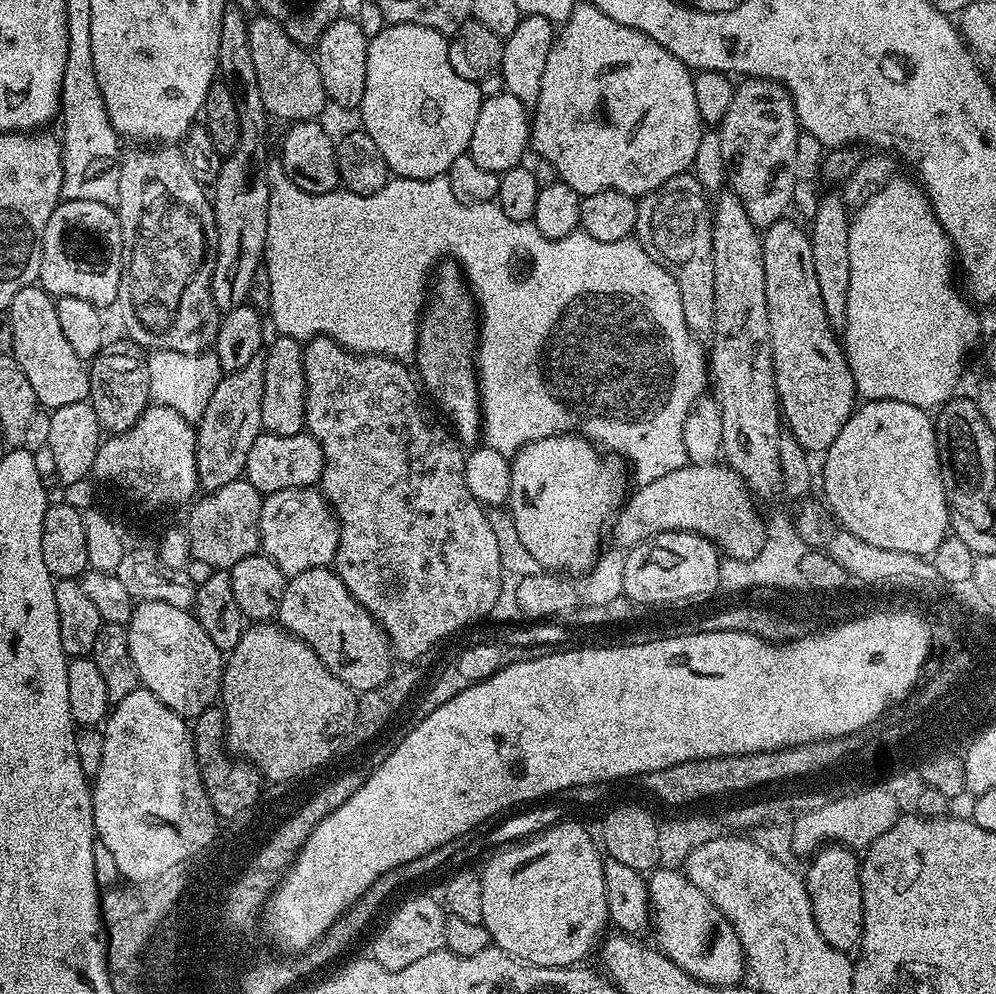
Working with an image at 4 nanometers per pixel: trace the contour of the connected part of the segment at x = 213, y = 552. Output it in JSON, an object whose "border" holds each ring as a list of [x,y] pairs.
{"border":[[[243,478],[226,482],[226,486],[201,495],[191,505],[192,513],[186,525],[191,559],[205,564],[208,570],[230,570],[242,562],[242,558],[257,555],[260,552],[260,515],[263,505],[264,496]]]}

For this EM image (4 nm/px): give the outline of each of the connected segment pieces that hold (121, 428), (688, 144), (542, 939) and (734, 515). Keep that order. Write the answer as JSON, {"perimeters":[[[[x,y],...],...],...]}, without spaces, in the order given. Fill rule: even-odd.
{"perimeters":[[[[121,338],[105,343],[97,356],[93,356],[88,364],[88,403],[92,405],[94,414],[98,414],[98,422],[105,433],[115,434],[130,430],[134,422],[148,408],[150,403],[150,374],[145,349],[133,340]]],[[[591,2],[577,3],[567,20],[563,21],[561,28],[564,29],[561,32],[559,29],[558,35],[553,39],[550,58],[546,58],[546,70],[542,73],[542,88],[530,116],[531,147],[554,165],[559,183],[570,185],[575,192],[580,193],[581,197],[598,194],[598,190],[613,188],[627,196],[639,198],[645,196],[650,190],[662,186],[662,182],[689,171],[695,162],[699,139],[705,131],[698,114],[698,101],[694,98],[693,73],[690,69],[678,58],[674,58],[674,54],[670,54],[666,46],[654,42],[654,38],[630,26],[622,26],[622,22],[614,22],[614,18],[602,14],[602,10],[595,8]]],[[[565,819],[563,822],[554,824],[545,829],[539,835],[525,839],[523,842],[513,843],[505,847],[497,856],[492,856],[488,860],[488,865],[482,868],[480,872],[480,881],[482,882],[482,924],[488,931],[488,939],[495,947],[506,950],[508,956],[513,956],[519,960],[524,960],[527,964],[534,966],[554,966],[555,968],[571,968],[579,965],[588,955],[597,951],[598,945],[605,939],[606,931],[604,927],[609,927],[608,907],[606,906],[606,878],[604,877],[604,861],[601,849],[597,841],[580,824]]],[[[689,462],[678,470],[670,470],[670,474],[662,474],[662,478],[654,478],[654,482],[639,485],[635,490],[637,492],[633,496],[631,493],[615,513],[614,523],[610,528],[610,536],[612,532],[613,538],[621,544],[621,549],[627,550],[646,540],[653,540],[659,532],[696,532],[719,545],[729,557],[752,562],[764,544],[765,517],[760,517],[760,512],[756,509],[757,501],[748,491],[744,479],[729,468],[727,463]]]]}

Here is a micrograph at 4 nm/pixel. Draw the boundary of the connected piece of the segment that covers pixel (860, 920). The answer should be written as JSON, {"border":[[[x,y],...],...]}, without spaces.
{"border":[[[824,846],[811,857],[810,863],[806,883],[818,934],[822,934],[822,938],[826,938],[826,942],[838,951],[851,953],[859,945],[864,929],[864,903],[857,853],[843,846]]]}

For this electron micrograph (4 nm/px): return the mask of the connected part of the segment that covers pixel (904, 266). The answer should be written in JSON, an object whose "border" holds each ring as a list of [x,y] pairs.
{"border":[[[893,178],[888,184],[883,185],[877,193],[873,194],[866,203],[855,209],[850,220],[850,288],[846,298],[846,326],[842,330],[842,343],[848,357],[848,368],[854,374],[856,394],[861,401],[910,402],[910,406],[936,410],[957,391],[957,389],[955,390],[956,383],[959,382],[960,375],[964,372],[964,359],[967,358],[968,351],[975,346],[976,339],[980,336],[980,320],[976,317],[975,310],[977,311],[977,309],[967,299],[964,301],[956,293],[956,288],[952,285],[952,264],[954,268],[952,239],[948,237],[946,230],[940,225],[940,220],[934,214],[928,196],[915,179]]]}

